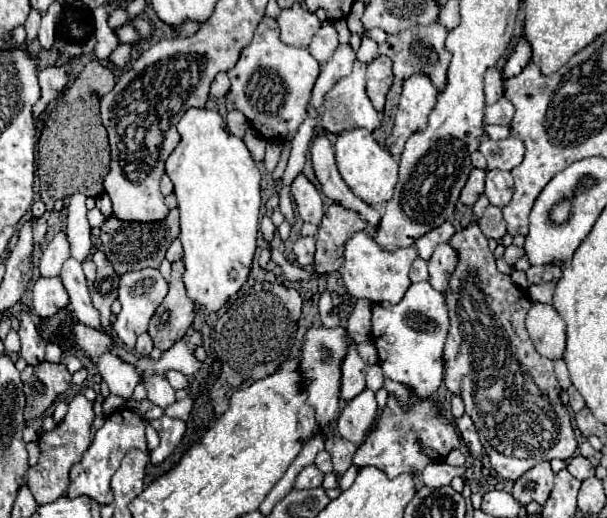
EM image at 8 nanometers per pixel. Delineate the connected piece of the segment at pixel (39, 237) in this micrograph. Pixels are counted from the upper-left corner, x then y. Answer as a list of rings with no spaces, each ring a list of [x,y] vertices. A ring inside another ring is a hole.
[[[45,212],[38,222],[34,222],[34,242],[36,244],[44,244],[47,233],[47,220],[50,216],[49,212]]]

